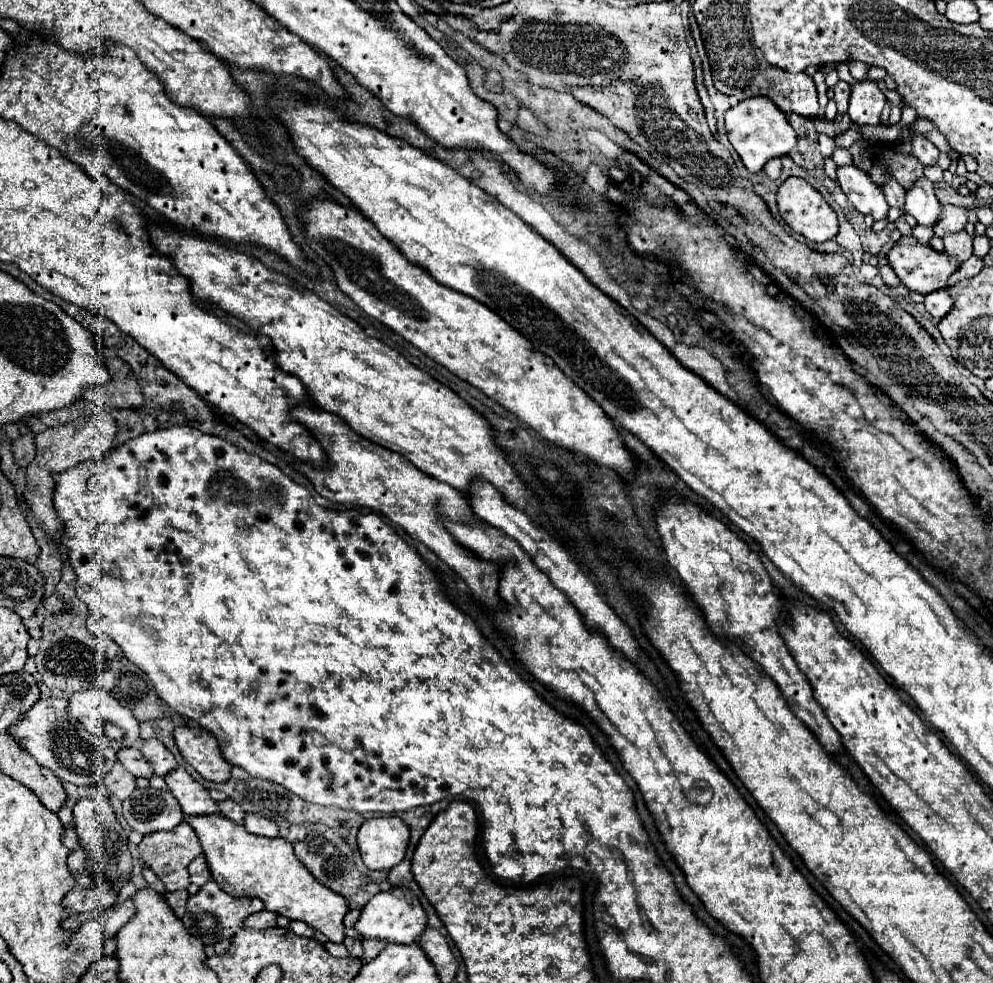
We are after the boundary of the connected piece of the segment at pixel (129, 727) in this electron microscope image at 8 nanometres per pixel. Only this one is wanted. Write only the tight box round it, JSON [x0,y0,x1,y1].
[67,688,139,750]

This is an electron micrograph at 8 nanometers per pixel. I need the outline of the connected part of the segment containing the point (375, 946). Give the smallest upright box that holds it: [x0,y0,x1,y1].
[363,940,385,962]

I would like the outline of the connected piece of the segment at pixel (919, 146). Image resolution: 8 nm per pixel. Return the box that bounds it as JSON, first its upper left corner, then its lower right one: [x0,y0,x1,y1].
[911,136,939,166]

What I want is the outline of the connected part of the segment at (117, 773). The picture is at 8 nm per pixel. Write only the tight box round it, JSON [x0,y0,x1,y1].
[103,764,135,800]

